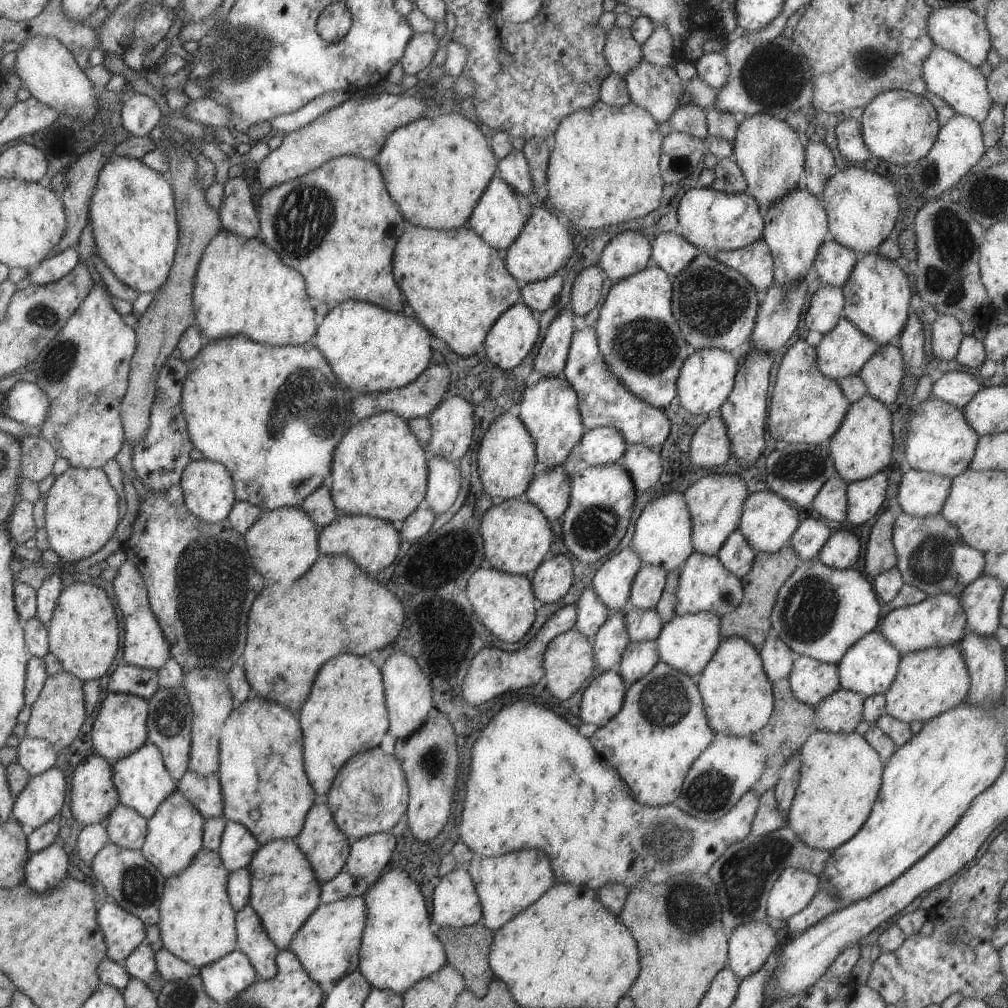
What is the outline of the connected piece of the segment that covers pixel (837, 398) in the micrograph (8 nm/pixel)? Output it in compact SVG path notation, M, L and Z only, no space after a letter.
M797 340L779 362L773 394L769 398L766 430L775 441L814 446L829 444L845 418L849 406L838 382L823 377L819 372L814 348L805 340Z

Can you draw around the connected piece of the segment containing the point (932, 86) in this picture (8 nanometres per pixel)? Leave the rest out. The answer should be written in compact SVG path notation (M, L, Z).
M935 45L929 52L929 56L923 60L921 76L927 91L939 96L948 106L951 106L955 114L973 118L977 123L981 123L987 117L992 102L987 92L986 78L981 74L980 68L970 66L957 54Z

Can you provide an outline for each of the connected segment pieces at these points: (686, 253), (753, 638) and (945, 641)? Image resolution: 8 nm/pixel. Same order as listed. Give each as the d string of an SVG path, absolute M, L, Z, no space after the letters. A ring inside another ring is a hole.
M678 231L673 233L663 232L655 237L651 243L652 264L663 270L669 278L675 277L687 264L705 251L689 244Z
M789 544L779 548L773 554L756 553L751 571L740 578L743 591L739 606L731 614L725 614L720 618L719 638L743 638L758 652L763 642L771 635L770 615L775 603L776 594L785 580L795 571L799 563L797 554L791 550Z
M951 594L928 595L915 605L891 609L880 620L879 634L895 646L900 655L917 650L945 646L957 646L965 636L966 618L957 596Z

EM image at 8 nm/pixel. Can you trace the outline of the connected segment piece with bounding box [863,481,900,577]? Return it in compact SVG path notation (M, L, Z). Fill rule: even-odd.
M898 482L887 484L887 506L871 528L867 548L865 548L865 566L863 572L867 576L875 577L891 568L896 567L896 552L891 534L896 516L900 511L897 503ZM896 498L896 502L895 502Z

